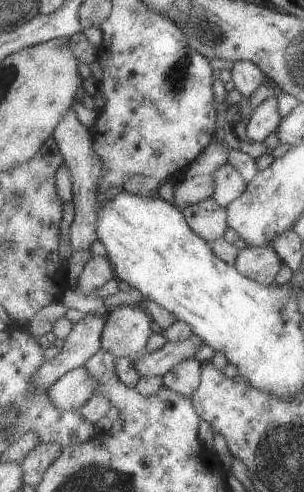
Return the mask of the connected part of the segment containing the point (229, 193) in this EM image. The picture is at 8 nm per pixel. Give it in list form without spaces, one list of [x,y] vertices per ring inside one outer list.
[[[228,163],[223,165],[213,177],[216,181],[216,193],[213,199],[225,208],[233,204],[233,201],[236,201],[248,189],[249,184],[245,183],[243,175]]]

